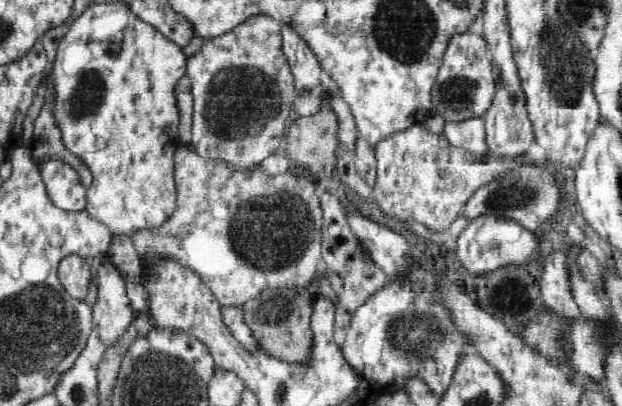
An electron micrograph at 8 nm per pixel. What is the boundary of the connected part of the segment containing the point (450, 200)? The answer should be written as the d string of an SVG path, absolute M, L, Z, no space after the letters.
M422 125L390 135L380 143L375 159L376 185L370 197L376 200L378 207L401 222L415 221L434 232L448 228L463 213L476 190L490 183L496 175L502 175L509 164L506 158L495 156L484 163L473 163L464 149L451 147L443 133L428 132Z

